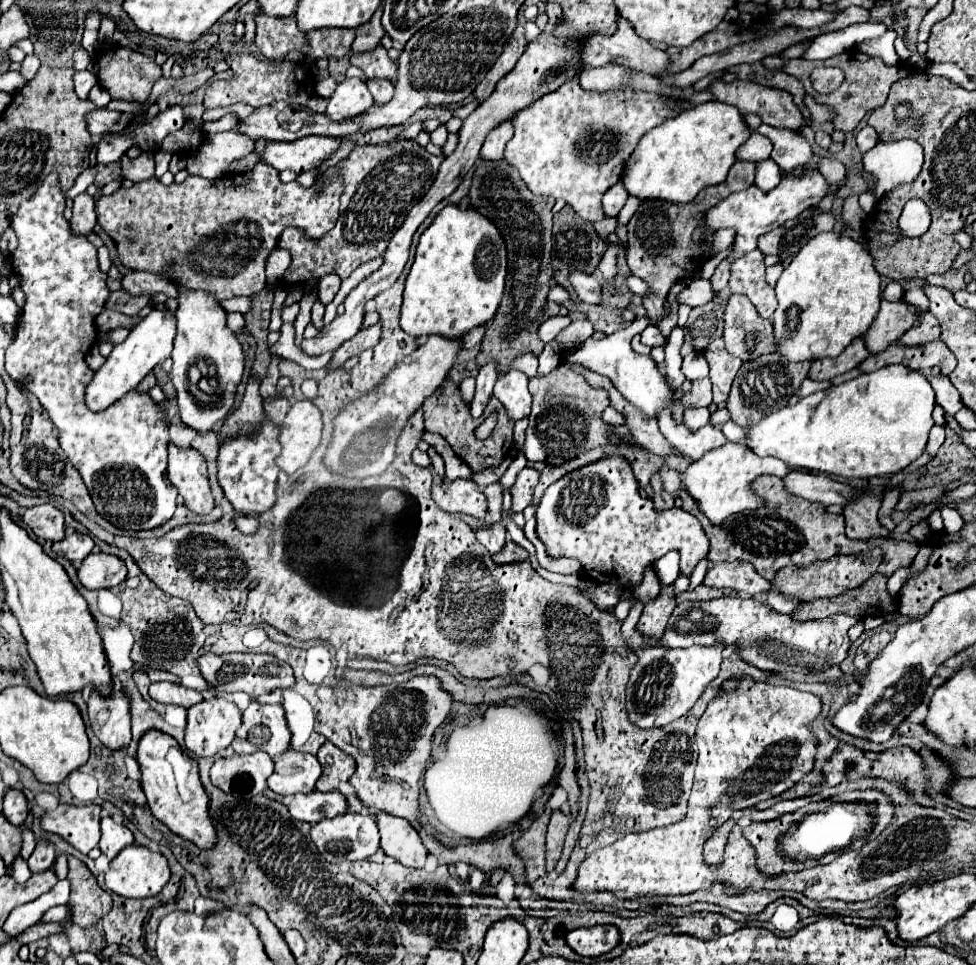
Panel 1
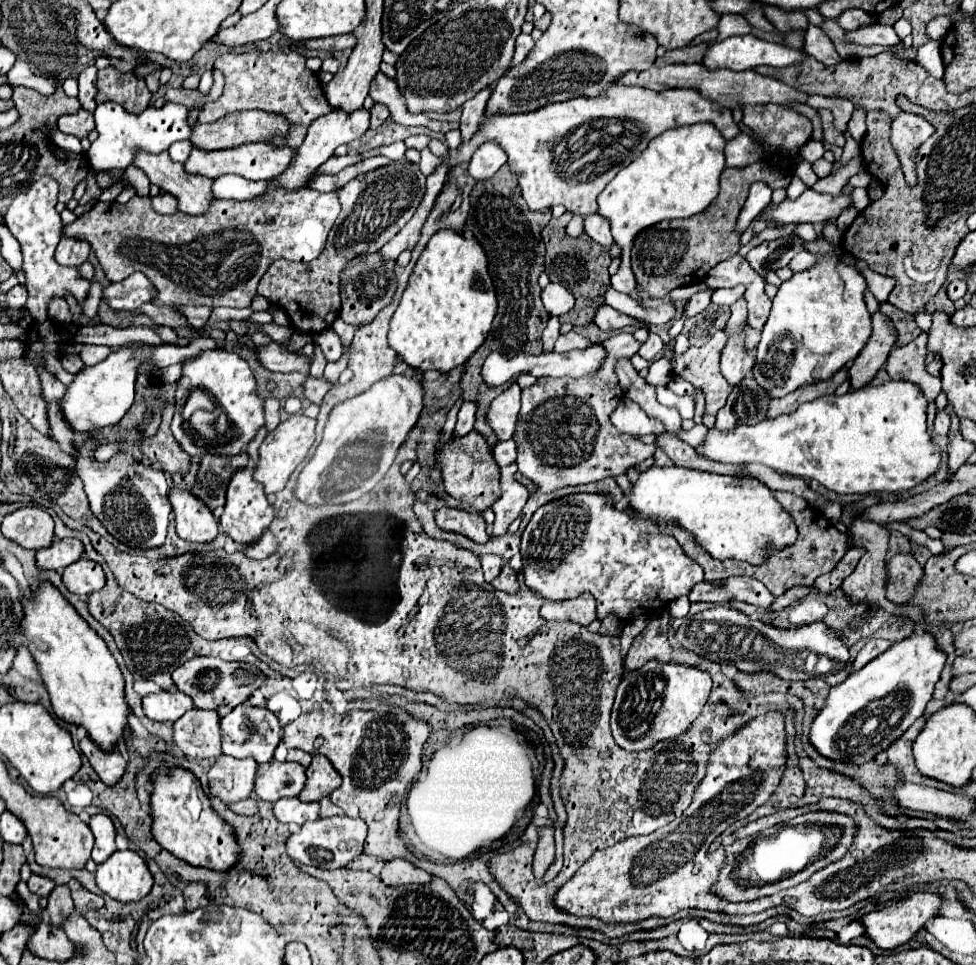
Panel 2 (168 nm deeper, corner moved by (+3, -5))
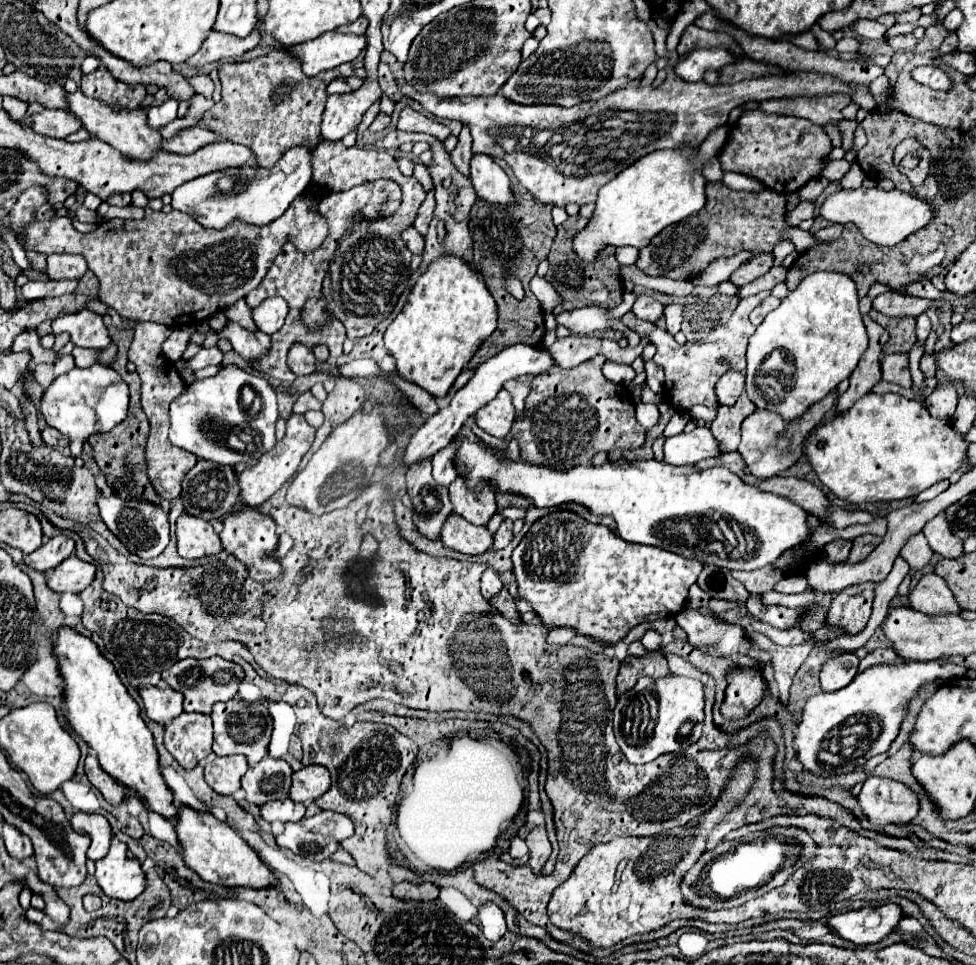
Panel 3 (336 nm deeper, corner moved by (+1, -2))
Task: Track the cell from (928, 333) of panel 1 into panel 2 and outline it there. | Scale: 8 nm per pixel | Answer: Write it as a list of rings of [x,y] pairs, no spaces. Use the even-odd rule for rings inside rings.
[[[920,333],[912,343],[904,347],[894,347],[886,361],[886,371],[892,379],[904,379],[918,383],[926,393],[930,403],[936,401],[942,391],[940,377],[932,377],[926,371],[926,355],[928,355],[928,333]]]

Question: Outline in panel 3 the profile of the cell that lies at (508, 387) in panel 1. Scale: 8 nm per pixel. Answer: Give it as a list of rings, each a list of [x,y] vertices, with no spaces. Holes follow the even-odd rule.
[[[506,390],[498,392],[498,396],[490,404],[480,408],[474,418],[476,418],[476,424],[482,430],[486,430],[490,436],[504,438],[510,432],[512,420],[514,420],[514,406],[512,406],[510,394]]]

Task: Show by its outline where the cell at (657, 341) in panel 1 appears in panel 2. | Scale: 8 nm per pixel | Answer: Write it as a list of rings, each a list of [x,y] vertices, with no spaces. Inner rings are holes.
[[[650,333],[648,339],[642,343],[638,355],[644,357],[644,359],[654,359],[656,355],[660,355],[662,349],[664,349],[664,341],[656,333]]]

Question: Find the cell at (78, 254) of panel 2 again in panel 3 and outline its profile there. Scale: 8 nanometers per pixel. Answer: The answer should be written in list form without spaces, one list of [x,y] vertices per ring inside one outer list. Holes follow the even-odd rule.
[[[50,254],[46,258],[46,276],[50,280],[80,280],[88,270],[82,256],[72,254]]]

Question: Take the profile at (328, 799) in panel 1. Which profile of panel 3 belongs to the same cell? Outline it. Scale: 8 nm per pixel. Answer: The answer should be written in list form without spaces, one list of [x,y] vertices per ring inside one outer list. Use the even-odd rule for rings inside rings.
[[[290,798],[286,800],[274,800],[274,802],[266,802],[260,806],[260,816],[266,822],[296,822],[302,820],[306,808],[302,802],[292,802]]]

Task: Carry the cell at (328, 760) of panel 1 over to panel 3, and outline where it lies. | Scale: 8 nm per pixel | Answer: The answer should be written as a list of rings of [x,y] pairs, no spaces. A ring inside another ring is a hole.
[[[306,766],[298,772],[294,772],[290,798],[294,802],[306,802],[316,800],[330,788],[330,772],[324,766]]]

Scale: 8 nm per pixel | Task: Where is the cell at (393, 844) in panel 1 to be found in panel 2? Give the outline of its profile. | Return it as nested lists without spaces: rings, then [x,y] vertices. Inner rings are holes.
[[[392,859],[384,863],[380,877],[386,885],[404,885],[404,883],[428,883],[430,875],[424,869],[414,867],[406,859]]]

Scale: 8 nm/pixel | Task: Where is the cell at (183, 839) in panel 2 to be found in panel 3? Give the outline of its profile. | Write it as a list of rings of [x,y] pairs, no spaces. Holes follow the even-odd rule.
[[[180,806],[176,834],[182,844],[182,858],[188,868],[192,868],[202,880],[210,884],[220,884],[224,888],[272,888],[278,886],[278,878],[270,868],[258,858],[258,854],[226,824],[216,820],[210,812],[198,812],[188,806]]]

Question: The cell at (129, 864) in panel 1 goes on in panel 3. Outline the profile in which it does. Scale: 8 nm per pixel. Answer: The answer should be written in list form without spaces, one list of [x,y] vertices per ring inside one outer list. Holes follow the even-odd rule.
[[[112,844],[110,852],[96,860],[96,882],[106,896],[134,900],[146,888],[146,878],[136,858],[128,858],[126,844]]]

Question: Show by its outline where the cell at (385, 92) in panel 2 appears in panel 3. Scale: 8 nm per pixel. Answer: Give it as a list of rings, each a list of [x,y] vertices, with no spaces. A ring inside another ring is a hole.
[[[404,108],[402,110],[400,122],[398,122],[398,130],[404,130],[404,132],[424,132],[424,134],[430,134],[430,136],[438,138],[440,142],[444,142],[450,136],[448,126],[444,126],[444,124],[440,124],[436,120],[430,120],[424,114],[414,112],[412,108]]]

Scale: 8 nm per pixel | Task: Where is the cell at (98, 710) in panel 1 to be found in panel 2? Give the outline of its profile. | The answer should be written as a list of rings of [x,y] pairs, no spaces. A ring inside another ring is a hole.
[[[86,735],[80,741],[80,749],[106,785],[114,785],[122,777],[126,769],[126,761],[120,755],[118,747],[114,747],[112,751],[100,751],[100,747],[96,747],[96,743],[92,743],[92,739],[88,739]]]

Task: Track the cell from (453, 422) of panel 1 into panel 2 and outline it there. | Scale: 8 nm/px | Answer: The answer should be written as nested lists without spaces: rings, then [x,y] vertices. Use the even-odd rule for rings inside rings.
[[[472,431],[472,435],[464,435],[460,439],[452,435],[446,443],[440,443],[440,473],[446,493],[452,497],[470,497],[464,501],[478,511],[484,511],[500,497],[500,467],[492,455],[492,445],[488,445],[486,437],[478,431]]]

